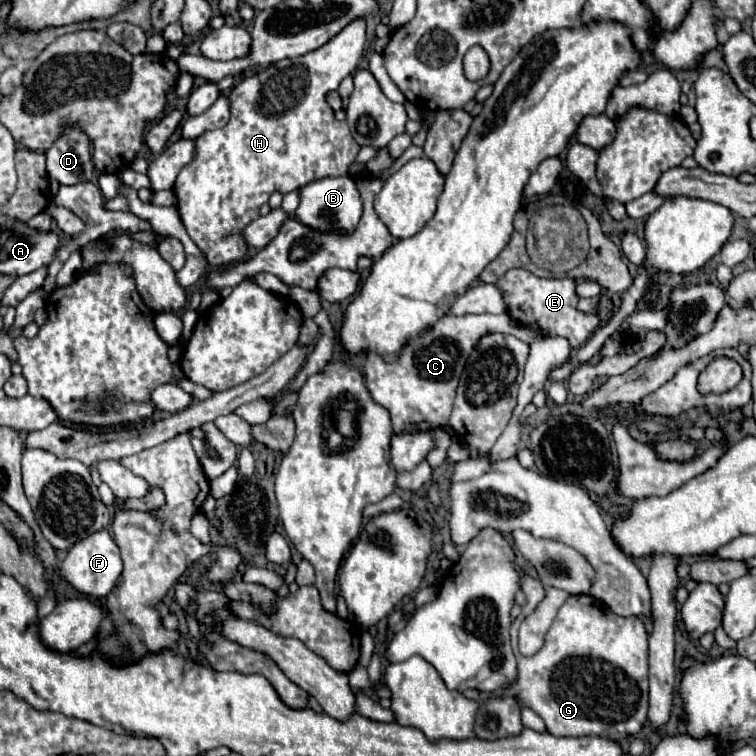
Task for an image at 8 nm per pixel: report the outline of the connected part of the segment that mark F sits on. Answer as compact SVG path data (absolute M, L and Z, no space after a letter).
M99 530L83 540L79 540L67 554L67 558L63 560L59 574L81 594L87 596L107 596L111 592L111 588L115 586L117 578L121 576L123 570L123 560L121 560L121 552L119 546L115 544L113 536L107 530Z

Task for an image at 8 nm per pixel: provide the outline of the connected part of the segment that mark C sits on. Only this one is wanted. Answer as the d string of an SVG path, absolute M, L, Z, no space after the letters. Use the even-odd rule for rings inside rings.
M445 314L431 332L413 338L401 352L399 360L393 364L385 364L379 356L369 354L365 360L365 386L373 402L381 404L391 414L393 434L405 432L421 432L421 430L435 430L449 424L449 416L453 410L455 390L459 384L459 376L465 368L467 356L471 354L477 340L489 332L511 334L527 344L545 338L547 334L541 328L529 328L513 324L509 314L465 314L453 316Z

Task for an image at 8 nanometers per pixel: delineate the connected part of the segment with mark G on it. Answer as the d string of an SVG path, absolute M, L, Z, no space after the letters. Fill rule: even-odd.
M523 574L521 590L527 596L527 604L511 626L511 646L517 658L519 678L499 696L515 698L519 704L535 710L553 736L603 736L623 742L639 734L647 720L649 634L643 620L639 616L617 616L593 596L569 596L559 608L543 648L535 656L525 658L517 650L519 622L545 598L545 588L539 580Z

